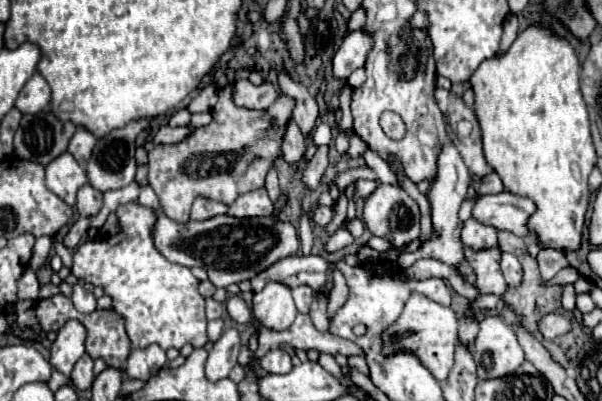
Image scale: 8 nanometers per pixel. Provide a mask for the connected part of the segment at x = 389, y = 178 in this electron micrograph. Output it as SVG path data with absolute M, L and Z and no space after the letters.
M367 149L367 151L363 153L363 159L365 159L367 167L371 167L371 169L377 173L377 177L379 177L379 181L381 181L381 183L393 183L393 185L397 185L395 175L391 173L389 165L385 163L385 159L383 159L377 151Z

